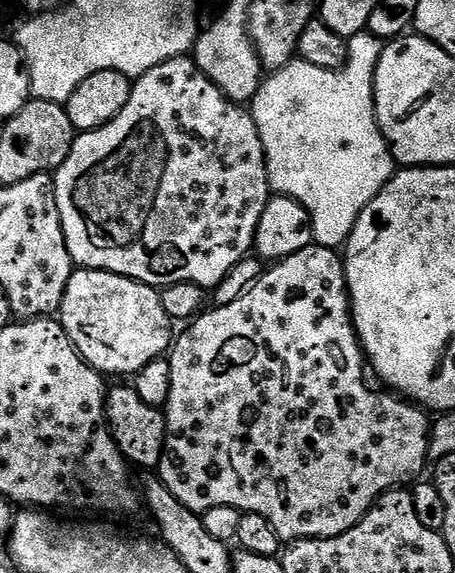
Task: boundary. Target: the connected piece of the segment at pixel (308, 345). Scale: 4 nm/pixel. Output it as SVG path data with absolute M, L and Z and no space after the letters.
M315 243L307 245L302 251L298 251L294 255L284 258L283 261L273 264L265 272L264 276L259 277L256 284L252 286L248 292L242 294L238 300L229 305L221 305L219 307L209 308L200 314L187 326L188 329L184 334L175 338L174 344L170 350L170 360L172 363L172 378L170 379L170 399L166 406L166 420L168 423L168 440L164 443L164 458L160 460L158 466L158 476L163 481L169 491L177 497L182 503L186 503L186 507L190 507L190 511L203 514L210 511L214 507L234 507L240 510L241 514L253 513L254 515L262 515L262 519L266 519L274 527L274 531L278 531L281 542L291 543L293 541L302 541L313 537L337 537L346 531L350 531L365 515L371 511L373 505L384 496L385 493L391 493L397 487L412 487L417 484L425 476L424 465L429 464L428 459L428 442L430 440L430 417L421 406L407 400L401 399L395 392L383 391L379 393L376 389L368 386L368 381L364 378L364 369L366 373L366 358L364 349L360 346L360 337L356 334L356 325L352 322L352 302L348 298L348 279L344 274L344 262L341 254L334 249L324 249L321 245Z

